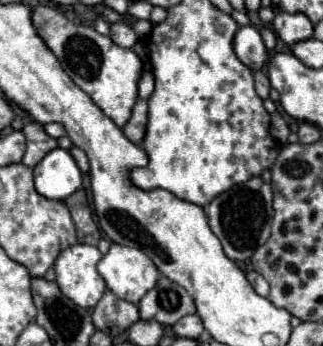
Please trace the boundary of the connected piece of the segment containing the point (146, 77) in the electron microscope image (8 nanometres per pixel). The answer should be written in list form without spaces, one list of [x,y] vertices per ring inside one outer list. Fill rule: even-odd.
[[[145,69],[139,79],[139,97],[147,99],[151,93],[153,93],[153,73],[149,69]]]

